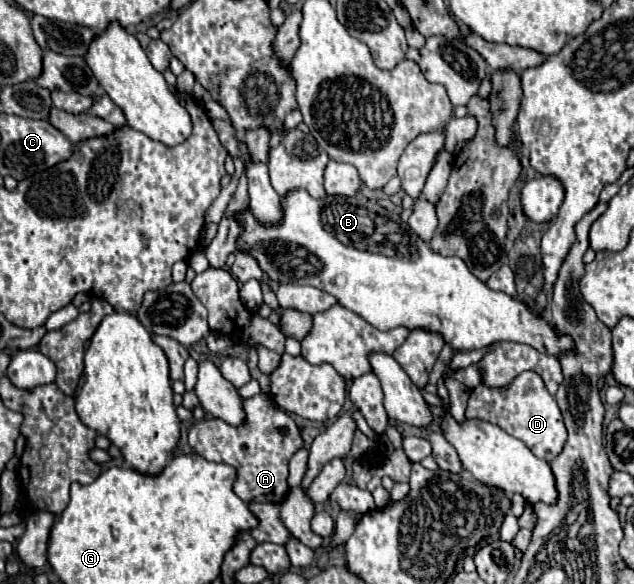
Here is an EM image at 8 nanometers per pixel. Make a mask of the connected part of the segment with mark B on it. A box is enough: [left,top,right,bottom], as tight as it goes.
[237,190,573,358]

